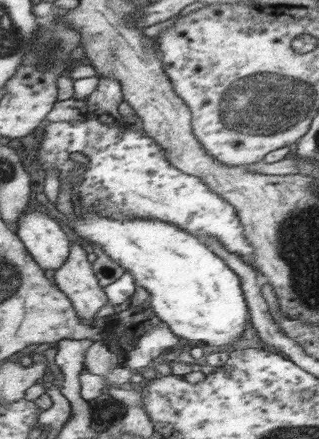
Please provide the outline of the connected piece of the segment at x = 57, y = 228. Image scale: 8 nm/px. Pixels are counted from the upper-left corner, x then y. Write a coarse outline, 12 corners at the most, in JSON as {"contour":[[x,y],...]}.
{"contour":[[29,210],[18,232],[45,270],[60,270],[74,245],[51,215]]}

